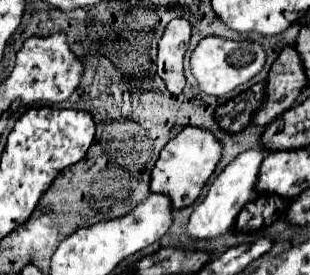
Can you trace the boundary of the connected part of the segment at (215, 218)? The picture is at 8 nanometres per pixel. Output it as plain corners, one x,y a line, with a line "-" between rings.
255,146
251,150
245,150
229,166
225,166
225,170
211,184
205,200
193,210
193,214
189,218
187,232
191,238
213,238
233,226
233,220
237,220
237,212
241,212
241,208
249,200
253,200
257,194
255,184
257,184
261,160
265,160
267,154
269,154
269,150
265,150
265,146

